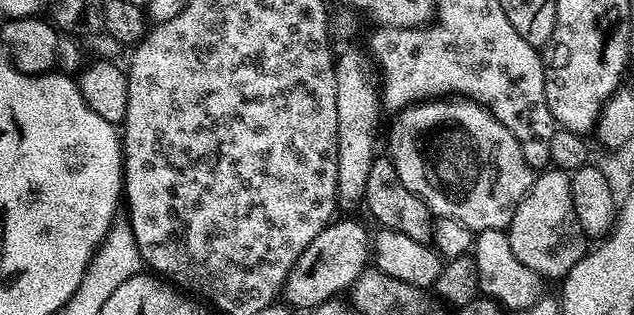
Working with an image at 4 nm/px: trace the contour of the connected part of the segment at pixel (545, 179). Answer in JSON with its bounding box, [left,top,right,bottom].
[508,168,584,280]

